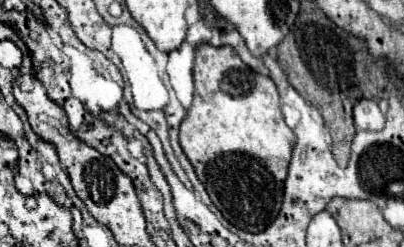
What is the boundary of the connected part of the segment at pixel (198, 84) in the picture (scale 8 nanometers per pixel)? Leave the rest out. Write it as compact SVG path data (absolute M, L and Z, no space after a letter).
M210 43L196 47L194 87L194 101L180 123L180 145L222 215L230 219L232 225L236 223L242 229L248 227L250 231L262 231L280 213L286 165L290 163L290 153L296 141L294 131L284 123L278 89L270 77L260 75L242 63L232 47L214 47Z

